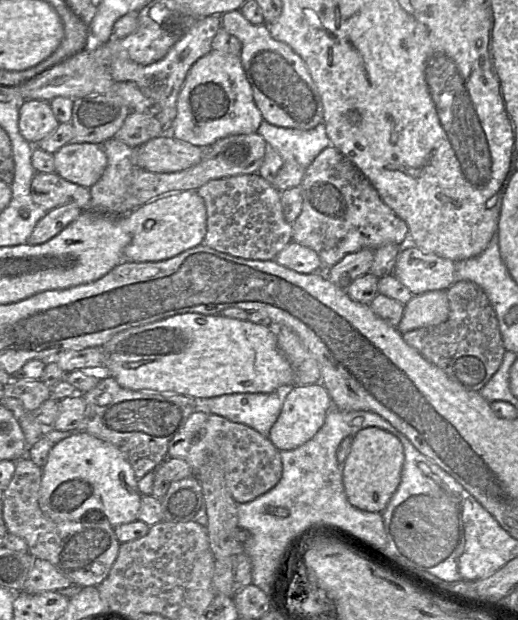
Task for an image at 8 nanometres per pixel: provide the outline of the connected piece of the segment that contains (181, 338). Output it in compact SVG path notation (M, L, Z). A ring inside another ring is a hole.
M184 313L117 333L102 346L105 367L123 388L176 392L195 400L233 393L272 393L294 386L291 364L268 326L218 315Z

